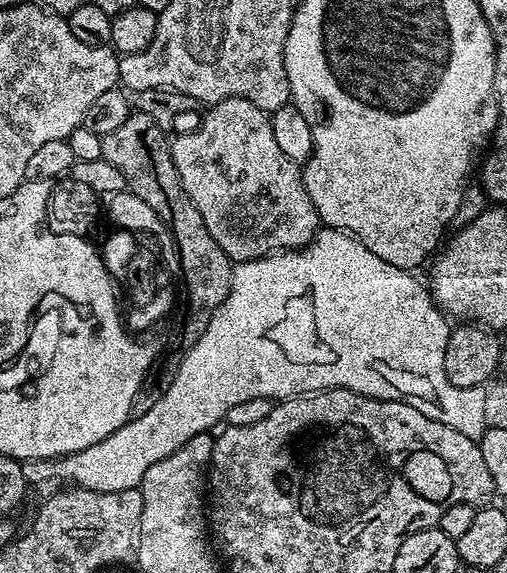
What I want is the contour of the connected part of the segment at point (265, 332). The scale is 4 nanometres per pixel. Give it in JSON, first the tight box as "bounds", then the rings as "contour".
{"bounds":[20,226,490,492],"contour":[[[327,226],[321,227],[316,233],[312,243],[304,245],[303,248],[295,250],[281,250],[273,252],[270,256],[263,256],[257,260],[241,260],[233,263],[232,281],[230,282],[230,294],[226,294],[226,302],[214,310],[206,330],[202,333],[202,338],[198,342],[187,345],[188,353],[184,356],[184,361],[176,368],[176,373],[172,376],[172,381],[168,384],[168,389],[161,394],[160,400],[156,400],[140,417],[129,419],[110,438],[102,438],[102,442],[94,442],[94,446],[86,446],[86,450],[78,450],[69,456],[61,456],[59,460],[26,460],[20,465],[24,481],[29,486],[44,484],[47,480],[68,480],[77,488],[94,490],[95,492],[117,492],[118,490],[130,490],[139,488],[146,470],[154,466],[154,462],[162,462],[166,454],[174,454],[174,450],[181,448],[194,434],[199,432],[208,432],[216,423],[223,421],[227,417],[230,406],[236,403],[246,402],[246,398],[266,398],[273,402],[288,400],[292,396],[304,396],[307,392],[323,392],[325,388],[345,388],[351,392],[357,392],[363,396],[369,396],[375,400],[397,400],[403,404],[414,406],[414,410],[422,410],[426,418],[434,418],[434,422],[442,422],[442,426],[450,426],[458,430],[458,434],[466,434],[466,438],[479,441],[480,436],[490,426],[490,401],[484,393],[483,387],[478,388],[459,388],[446,378],[446,342],[450,331],[449,317],[441,312],[436,301],[432,299],[432,293],[427,287],[424,288],[415,280],[413,273],[407,268],[390,266],[390,262],[385,262],[374,254],[374,250],[366,250],[362,242],[358,242],[355,236],[349,236],[346,232],[339,232],[336,228]]]}

